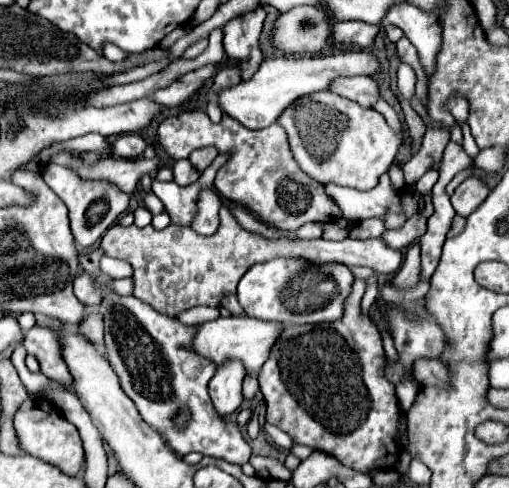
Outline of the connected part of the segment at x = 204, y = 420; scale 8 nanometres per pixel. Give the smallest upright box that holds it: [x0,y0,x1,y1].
[78,253,252,465]

